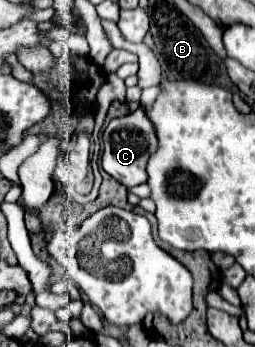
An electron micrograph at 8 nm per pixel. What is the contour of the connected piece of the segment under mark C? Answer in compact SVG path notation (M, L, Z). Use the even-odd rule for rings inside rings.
M140 105L136 111L116 117L112 119L102 133L102 169L114 177L116 181L120 181L122 185L126 185L128 189L140 183L148 181L148 173L146 173L146 163L150 159L150 155L154 155L158 151L158 137L156 137L156 127L154 123L148 119L146 115L146 107Z

